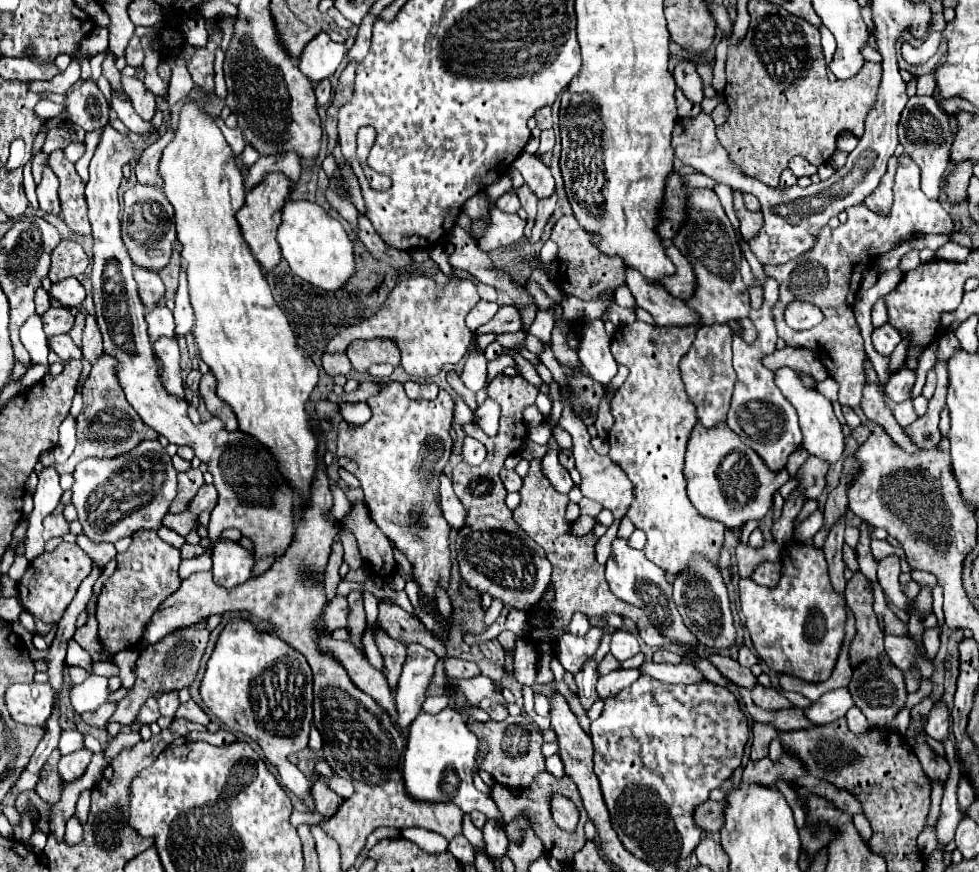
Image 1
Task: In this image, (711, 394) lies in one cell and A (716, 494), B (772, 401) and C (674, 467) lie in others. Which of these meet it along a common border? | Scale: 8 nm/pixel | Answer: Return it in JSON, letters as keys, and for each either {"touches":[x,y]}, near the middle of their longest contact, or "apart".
{"A":{"touches":[713,425]},"B":{"touches":[735,374]},"C":{"touches":[682,378]}}

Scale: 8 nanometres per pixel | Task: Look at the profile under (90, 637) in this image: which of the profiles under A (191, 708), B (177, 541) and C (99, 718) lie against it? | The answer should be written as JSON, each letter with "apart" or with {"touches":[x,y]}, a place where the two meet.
{"A":"apart","B":"apart","C":"apart"}

